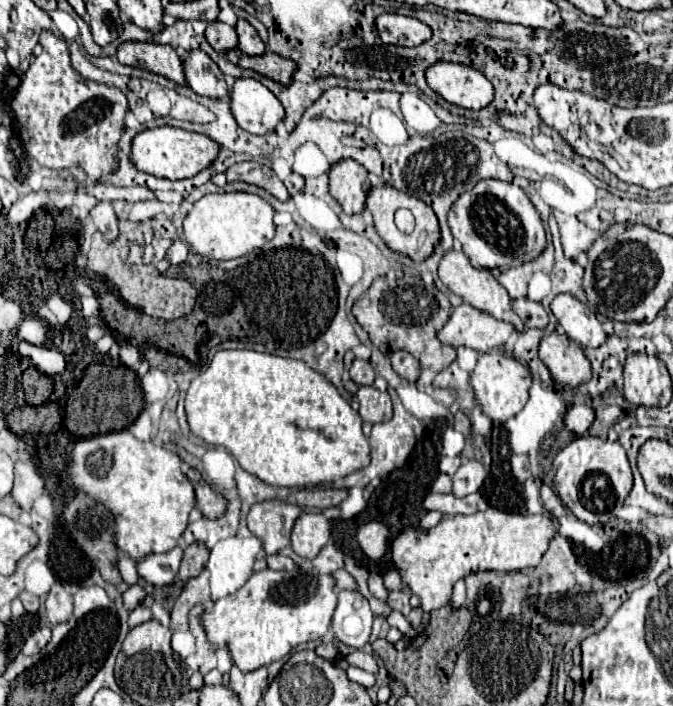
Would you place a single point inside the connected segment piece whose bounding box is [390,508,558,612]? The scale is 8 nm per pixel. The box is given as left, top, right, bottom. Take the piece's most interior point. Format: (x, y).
(430, 562)

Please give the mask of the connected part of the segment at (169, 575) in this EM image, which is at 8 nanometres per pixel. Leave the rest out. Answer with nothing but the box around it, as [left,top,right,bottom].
[137,548,182,586]

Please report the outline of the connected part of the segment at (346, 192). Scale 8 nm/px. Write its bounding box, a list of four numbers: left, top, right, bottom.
[330,158,368,214]

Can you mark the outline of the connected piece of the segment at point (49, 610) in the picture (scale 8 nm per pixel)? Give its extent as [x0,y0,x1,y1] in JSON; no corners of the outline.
[46,582,72,624]

